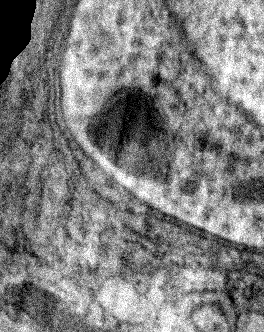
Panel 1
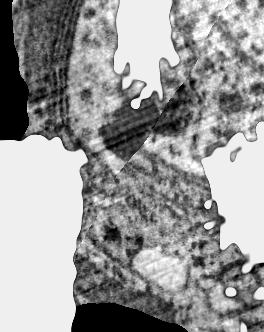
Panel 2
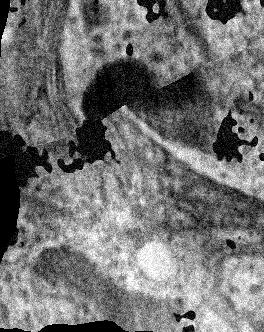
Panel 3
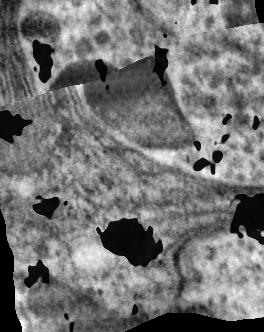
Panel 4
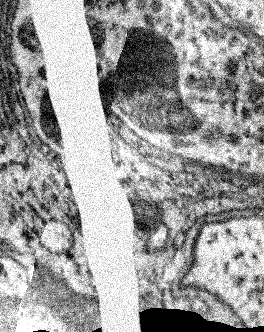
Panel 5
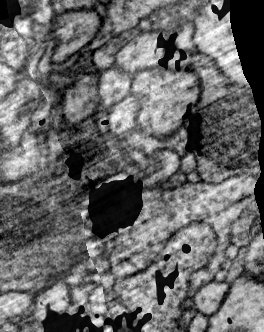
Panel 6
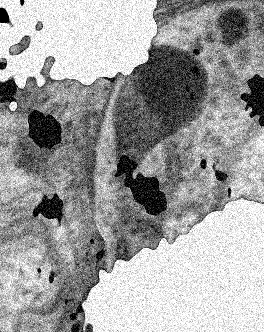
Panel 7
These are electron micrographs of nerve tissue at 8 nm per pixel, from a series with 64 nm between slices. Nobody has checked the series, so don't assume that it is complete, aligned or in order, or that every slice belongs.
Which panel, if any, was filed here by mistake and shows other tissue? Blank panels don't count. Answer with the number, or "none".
6

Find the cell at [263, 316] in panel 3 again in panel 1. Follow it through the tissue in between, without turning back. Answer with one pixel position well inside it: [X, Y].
[210, 321]

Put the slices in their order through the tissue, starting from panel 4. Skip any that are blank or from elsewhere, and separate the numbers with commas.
4, 5, 7, 3, 1, 2

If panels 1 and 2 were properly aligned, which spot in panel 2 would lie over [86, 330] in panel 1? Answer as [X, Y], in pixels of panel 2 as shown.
[116, 294]

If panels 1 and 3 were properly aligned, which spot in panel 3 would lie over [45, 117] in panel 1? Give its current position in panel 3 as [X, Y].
[41, 93]

